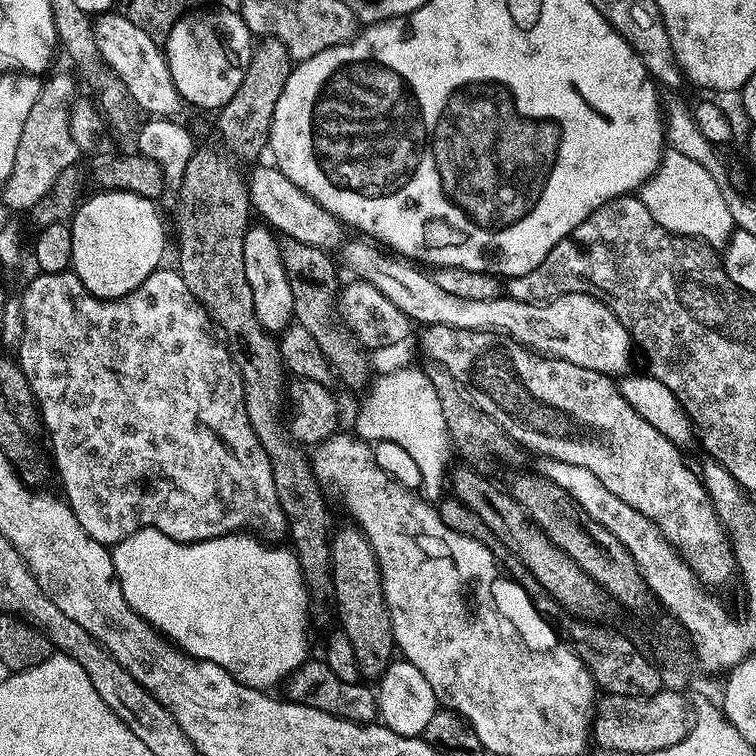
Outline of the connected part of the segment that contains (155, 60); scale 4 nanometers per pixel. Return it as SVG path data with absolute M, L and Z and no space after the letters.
M116 10L99 13L93 21L93 28L99 53L102 54L105 63L111 67L112 72L117 74L119 80L126 86L129 99L150 116L172 118L179 115L178 112L180 108L183 109L184 103L173 84L167 57L159 43L143 33L122 12Z

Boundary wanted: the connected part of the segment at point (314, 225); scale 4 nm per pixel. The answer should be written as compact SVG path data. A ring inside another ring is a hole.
M260 164L252 172L252 177L247 177L248 202L249 205L261 216L263 223L267 227L283 234L292 240L298 240L308 246L315 248L329 249L340 236L342 225L335 216L331 216L325 208L318 206L314 198L310 198L286 174L282 174L279 168Z

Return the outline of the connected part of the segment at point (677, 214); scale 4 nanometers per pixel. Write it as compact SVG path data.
M665 151L655 172L640 185L638 199L644 203L646 210L650 210L650 218L675 236L694 236L717 250L728 247L734 225L730 210L726 210L726 198L722 198L718 182L714 182L714 178L710 178L698 162L686 158L686 154Z

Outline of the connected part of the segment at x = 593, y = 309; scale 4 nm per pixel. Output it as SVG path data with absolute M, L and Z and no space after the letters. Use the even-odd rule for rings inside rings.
M356 239L360 240L350 241L341 250L339 259L342 264L344 259L353 277L382 290L382 294L386 294L386 298L390 298L390 302L394 302L394 306L398 306L398 310L402 310L402 314L406 314L417 325L438 324L462 330L502 332L534 352L574 362L574 366L586 366L586 370L602 372L610 377L615 377L616 372L624 374L629 371L627 368L632 364L634 353L630 334L622 322L618 322L615 314L594 296L566 294L534 304L513 300L507 294L486 302L457 298L455 294L442 290L436 279L429 273L427 276L424 273L427 271L421 270L415 263L397 258L367 239Z

